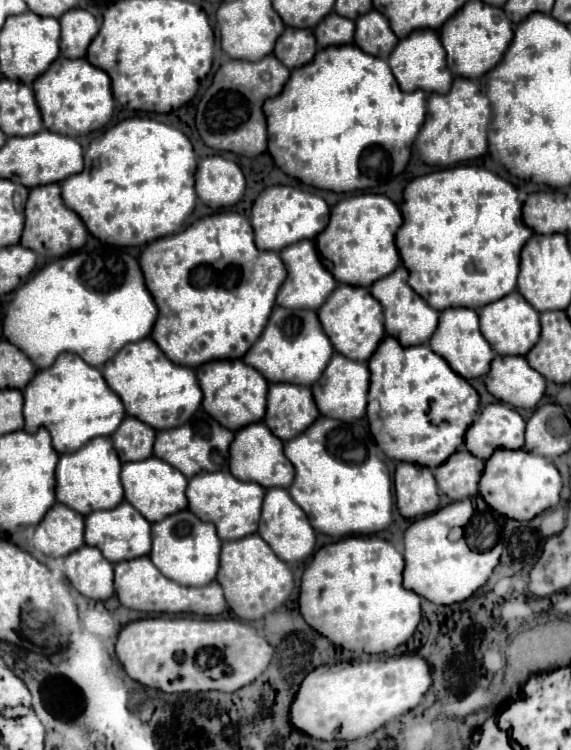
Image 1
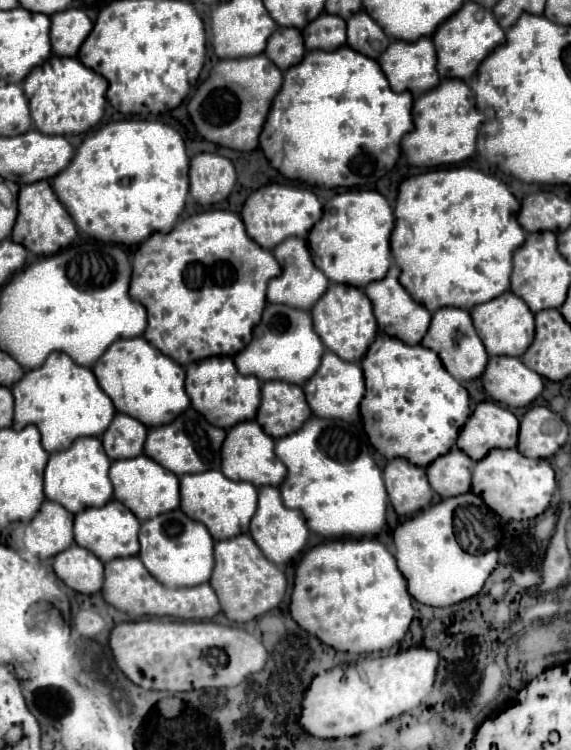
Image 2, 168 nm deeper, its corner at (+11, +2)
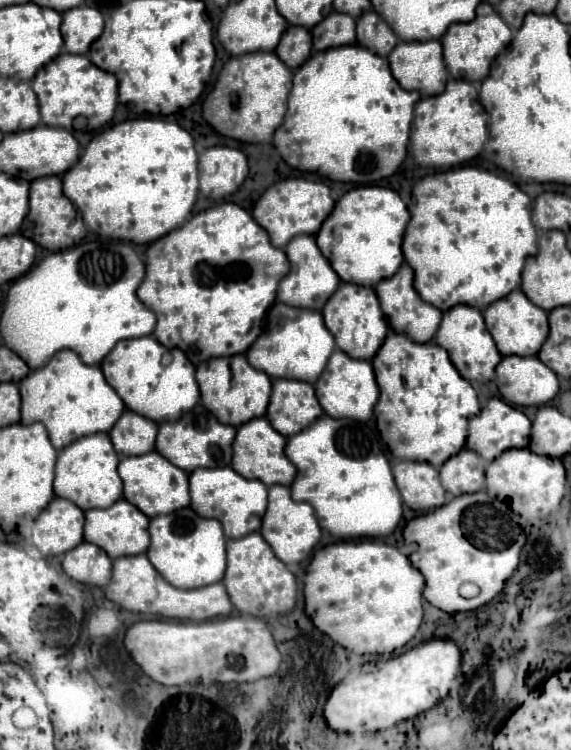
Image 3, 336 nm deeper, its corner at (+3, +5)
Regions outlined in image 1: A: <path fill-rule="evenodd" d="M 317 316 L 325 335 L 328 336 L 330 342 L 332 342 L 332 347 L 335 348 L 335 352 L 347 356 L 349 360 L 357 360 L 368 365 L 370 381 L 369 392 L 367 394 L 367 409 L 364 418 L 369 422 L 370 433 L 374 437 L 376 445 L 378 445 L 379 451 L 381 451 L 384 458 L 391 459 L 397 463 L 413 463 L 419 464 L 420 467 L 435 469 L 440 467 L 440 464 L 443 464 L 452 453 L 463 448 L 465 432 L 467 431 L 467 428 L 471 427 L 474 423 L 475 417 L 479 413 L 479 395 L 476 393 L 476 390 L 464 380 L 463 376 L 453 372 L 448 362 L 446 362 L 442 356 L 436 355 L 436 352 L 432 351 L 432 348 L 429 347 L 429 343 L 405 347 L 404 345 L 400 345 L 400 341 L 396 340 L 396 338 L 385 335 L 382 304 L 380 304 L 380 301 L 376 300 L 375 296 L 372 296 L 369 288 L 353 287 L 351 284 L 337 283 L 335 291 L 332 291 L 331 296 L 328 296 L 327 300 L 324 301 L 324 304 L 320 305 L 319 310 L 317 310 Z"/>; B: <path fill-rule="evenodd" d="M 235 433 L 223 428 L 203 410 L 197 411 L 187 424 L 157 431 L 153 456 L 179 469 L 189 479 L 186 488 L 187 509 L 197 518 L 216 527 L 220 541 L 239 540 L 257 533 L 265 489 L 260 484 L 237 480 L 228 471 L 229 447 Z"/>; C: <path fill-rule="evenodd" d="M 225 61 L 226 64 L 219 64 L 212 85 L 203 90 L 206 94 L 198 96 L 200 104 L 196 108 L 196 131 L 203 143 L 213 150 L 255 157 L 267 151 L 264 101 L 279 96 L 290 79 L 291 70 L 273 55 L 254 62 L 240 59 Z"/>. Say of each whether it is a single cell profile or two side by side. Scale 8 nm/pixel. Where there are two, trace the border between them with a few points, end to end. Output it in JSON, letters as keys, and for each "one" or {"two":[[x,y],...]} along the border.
{"A":{"two":[[385,335],[376,345],[375,350],[366,360],[366,363]]},"B":{"two":[[227,470],[200,471],[189,479]]},"C":"one"}

